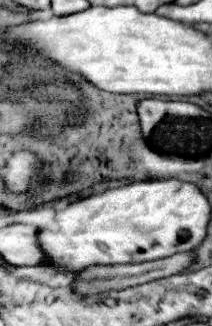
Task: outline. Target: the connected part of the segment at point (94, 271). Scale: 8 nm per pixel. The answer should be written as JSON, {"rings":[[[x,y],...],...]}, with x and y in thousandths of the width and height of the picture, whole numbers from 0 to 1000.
{"rings":[[[830,776],[783,794],[538,813],[538,819],[415,819],[340,868],[368,905],[443,905],[519,887],[642,880],[660,868],[708,868],[717,856],[774,856],[792,844],[858,837],[915,801],[906,776]]]}

